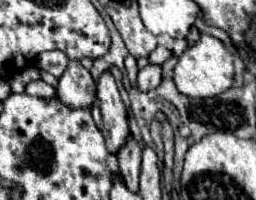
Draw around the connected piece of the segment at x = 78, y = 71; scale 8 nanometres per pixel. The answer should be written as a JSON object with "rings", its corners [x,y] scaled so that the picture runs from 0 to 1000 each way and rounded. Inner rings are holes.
{"rings":[[[277,300],[223,420],[223,470],[270,540],[355,540],[371,500],[371,400],[340,340]]]}

